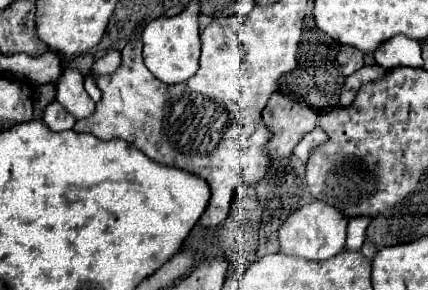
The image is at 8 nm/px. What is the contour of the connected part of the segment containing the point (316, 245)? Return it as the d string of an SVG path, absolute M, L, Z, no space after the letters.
M312 201L292 213L280 227L280 251L286 255L304 257L308 261L324 261L344 249L346 225L348 217L344 217L344 213L340 213L336 207L324 201Z

